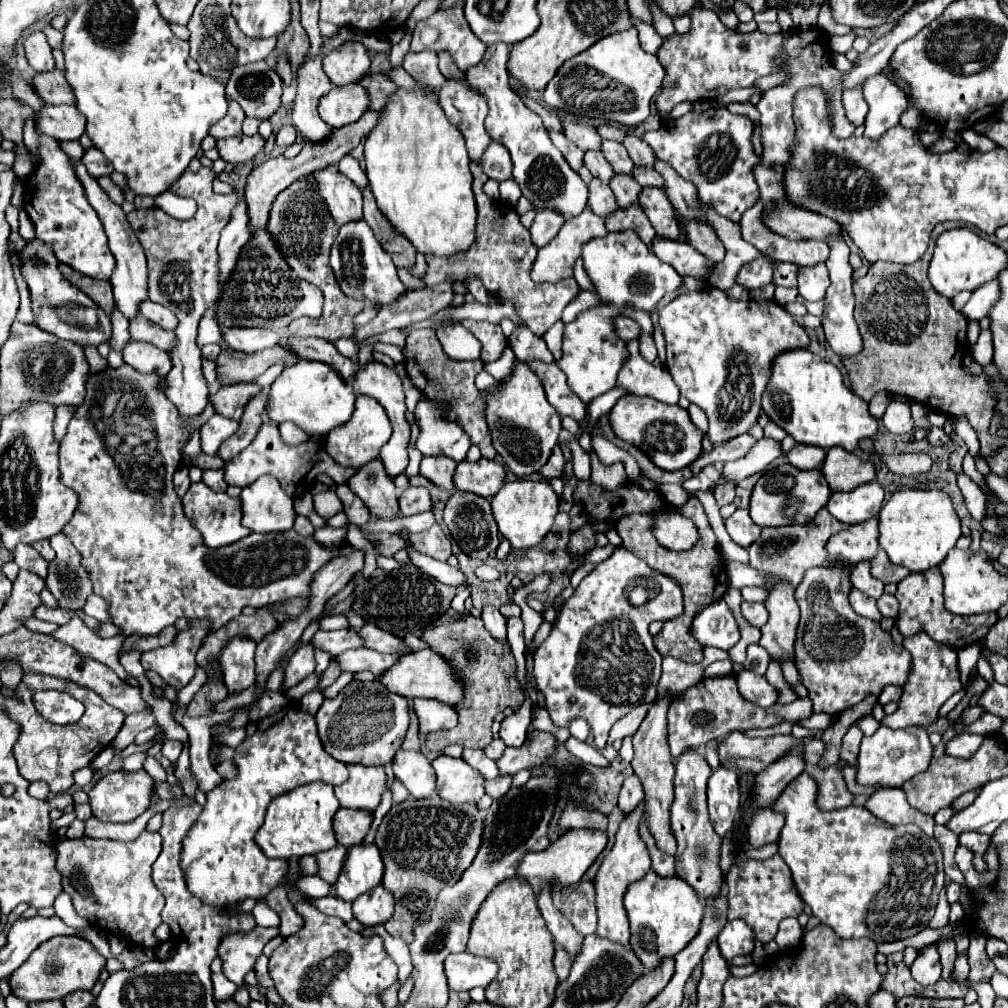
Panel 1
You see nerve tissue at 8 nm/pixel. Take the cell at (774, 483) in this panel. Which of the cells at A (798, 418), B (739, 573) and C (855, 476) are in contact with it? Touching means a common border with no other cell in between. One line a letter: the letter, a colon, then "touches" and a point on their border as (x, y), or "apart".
A: apart
B: apart
C: touches (825, 480)

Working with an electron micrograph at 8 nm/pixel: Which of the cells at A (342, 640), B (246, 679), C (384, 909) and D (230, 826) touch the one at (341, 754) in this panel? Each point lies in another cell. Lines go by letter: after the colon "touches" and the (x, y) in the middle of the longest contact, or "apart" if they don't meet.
A: apart
B: apart
C: apart
D: touches (323, 746)

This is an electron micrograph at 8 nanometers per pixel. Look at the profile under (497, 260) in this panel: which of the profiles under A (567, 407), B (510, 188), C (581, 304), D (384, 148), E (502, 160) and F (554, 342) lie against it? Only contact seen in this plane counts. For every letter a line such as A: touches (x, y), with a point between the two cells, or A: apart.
A: touches (541, 361)
B: touches (506, 202)
C: touches (568, 303)
D: touches (476, 220)
E: touches (484, 172)
F: touches (545, 341)

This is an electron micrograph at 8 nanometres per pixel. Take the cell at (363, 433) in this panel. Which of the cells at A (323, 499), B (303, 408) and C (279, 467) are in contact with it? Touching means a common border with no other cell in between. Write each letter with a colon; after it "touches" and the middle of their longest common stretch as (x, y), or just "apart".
A: apart
B: touches (348, 419)
C: touches (331, 456)

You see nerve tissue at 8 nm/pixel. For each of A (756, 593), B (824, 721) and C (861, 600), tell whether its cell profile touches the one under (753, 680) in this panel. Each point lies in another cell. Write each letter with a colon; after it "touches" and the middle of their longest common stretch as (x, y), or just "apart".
A: apart
B: apart
C: apart

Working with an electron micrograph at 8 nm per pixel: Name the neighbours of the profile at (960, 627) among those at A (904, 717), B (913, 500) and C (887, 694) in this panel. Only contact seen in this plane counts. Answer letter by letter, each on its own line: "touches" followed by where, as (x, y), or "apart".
A: touches (932, 639)
B: touches (925, 570)
C: apart

